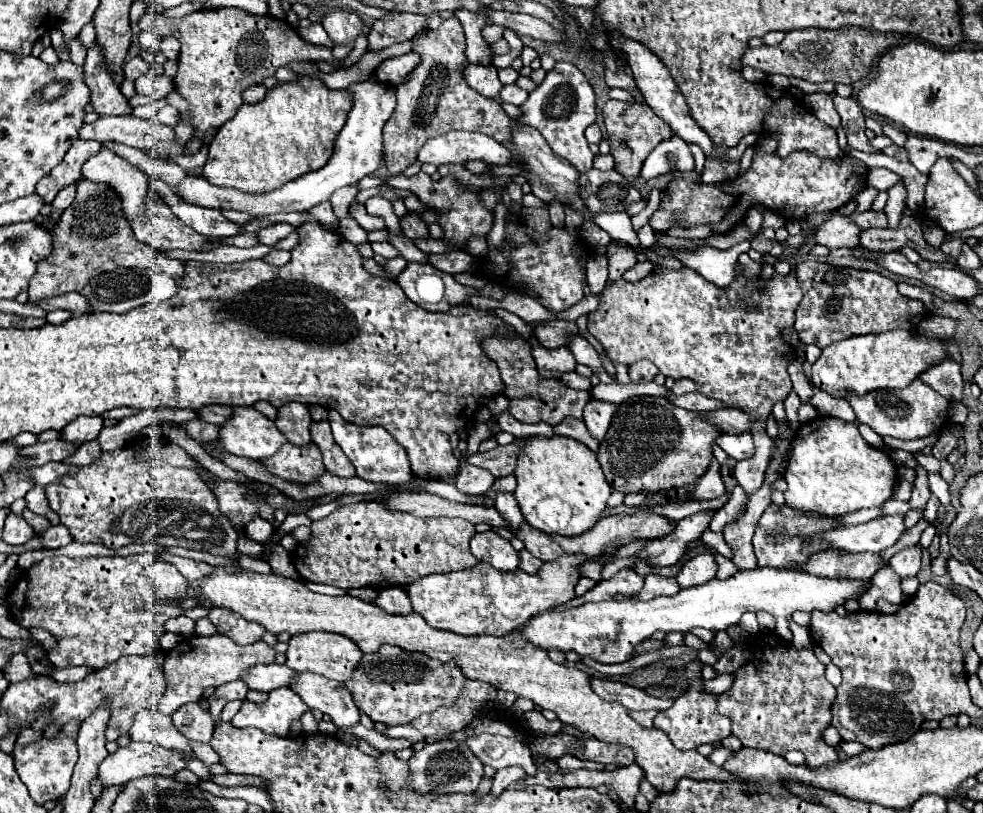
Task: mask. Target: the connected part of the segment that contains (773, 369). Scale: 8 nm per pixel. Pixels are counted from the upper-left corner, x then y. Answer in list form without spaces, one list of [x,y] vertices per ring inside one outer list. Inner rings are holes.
[[[736,263],[734,275],[736,279],[728,287],[716,287],[688,267],[656,267],[648,277],[636,283],[616,279],[612,283],[606,283],[602,289],[600,307],[588,313],[588,331],[602,343],[612,361],[632,365],[634,361],[650,359],[664,377],[692,379],[702,395],[720,399],[726,407],[746,411],[746,415],[754,415],[754,419],[758,419],[758,423],[754,423],[750,429],[756,453],[752,458],[738,461],[734,467],[736,481],[750,495],[764,483],[764,471],[772,455],[772,439],[766,433],[766,417],[772,413],[774,403],[784,401],[792,391],[786,367],[796,359],[796,349],[782,339],[782,331],[784,327],[794,325],[794,311],[802,301],[802,291],[794,273],[786,277],[774,273],[766,281],[766,289],[760,289],[760,279],[750,281],[744,277],[740,263]]]

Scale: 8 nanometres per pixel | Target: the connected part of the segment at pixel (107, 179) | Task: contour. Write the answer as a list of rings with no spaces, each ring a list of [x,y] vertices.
[[[102,147],[100,153],[90,157],[82,167],[82,175],[90,181],[110,185],[120,195],[122,209],[130,221],[146,215],[144,199],[148,195],[148,177],[110,149]]]

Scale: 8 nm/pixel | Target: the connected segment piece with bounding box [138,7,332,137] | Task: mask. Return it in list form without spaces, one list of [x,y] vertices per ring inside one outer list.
[[[152,7],[142,15],[138,21],[142,31],[154,33],[158,39],[176,37],[180,41],[180,55],[178,55],[178,75],[174,77],[176,91],[188,101],[190,105],[190,119],[196,127],[194,137],[204,137],[208,129],[222,127],[228,119],[236,115],[242,105],[242,91],[262,83],[266,77],[272,77],[278,67],[288,65],[290,61],[332,61],[332,49],[318,47],[306,43],[298,31],[288,25],[286,21],[272,19],[268,15],[250,15],[242,9],[200,9],[182,19],[170,19],[162,13],[156,13]]]

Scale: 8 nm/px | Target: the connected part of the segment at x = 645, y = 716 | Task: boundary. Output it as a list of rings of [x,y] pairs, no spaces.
[[[630,711],[630,717],[634,721],[638,721],[640,725],[644,725],[644,727],[654,727],[652,725],[652,719],[656,717],[656,713],[658,711]]]

